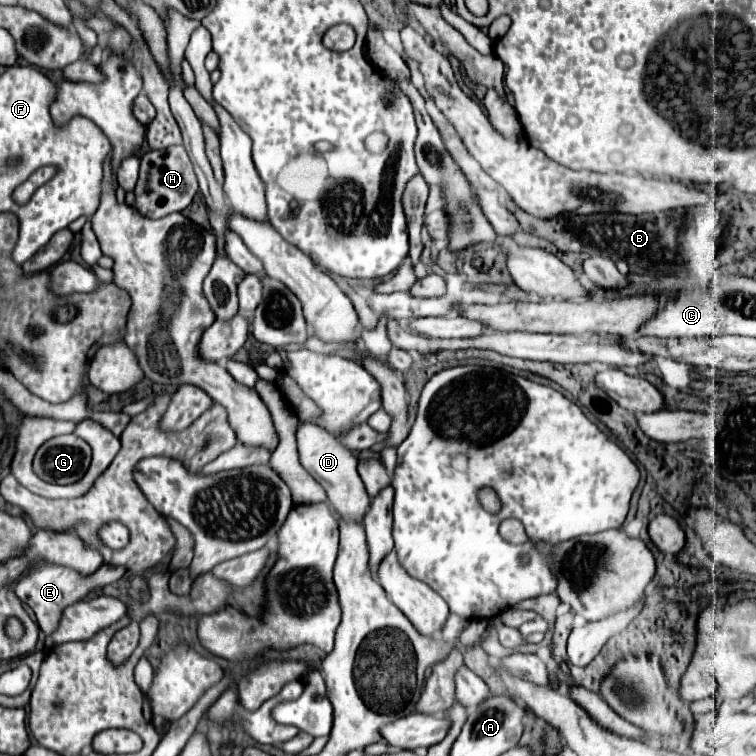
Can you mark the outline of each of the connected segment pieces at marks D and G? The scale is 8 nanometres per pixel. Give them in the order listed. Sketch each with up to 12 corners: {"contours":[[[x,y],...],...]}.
{"contours":[[[298,424],[304,470],[344,522],[370,506],[352,456],[332,434]],[[76,434],[40,446],[34,472],[74,484],[90,466],[90,446]]]}

